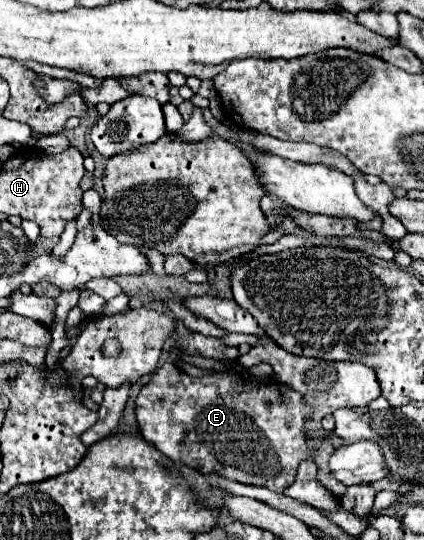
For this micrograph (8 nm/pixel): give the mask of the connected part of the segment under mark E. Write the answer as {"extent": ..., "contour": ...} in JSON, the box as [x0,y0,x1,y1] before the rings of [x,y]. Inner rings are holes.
{"extent":[135,363,347,497],"contour":[[[173,363],[163,365],[135,401],[137,425],[143,439],[187,467],[199,465],[203,473],[223,473],[229,481],[267,487],[275,493],[283,493],[295,481],[299,463],[311,455],[319,465],[319,481],[333,495],[341,497],[347,487],[327,471],[329,457],[335,451],[329,439],[323,439],[319,451],[309,451],[307,447],[305,419],[313,413],[311,405],[297,391],[277,381],[269,381],[263,389],[235,393],[233,387],[237,381],[241,381],[241,375],[233,371],[211,377],[189,377],[175,369]],[[207,385],[215,385],[215,389],[207,389]],[[261,433],[267,439],[261,439]]]}

